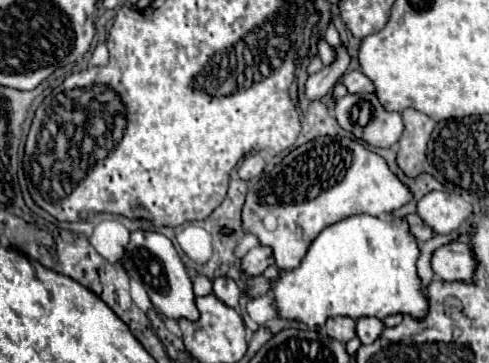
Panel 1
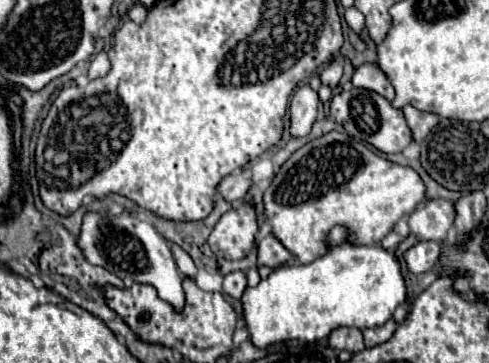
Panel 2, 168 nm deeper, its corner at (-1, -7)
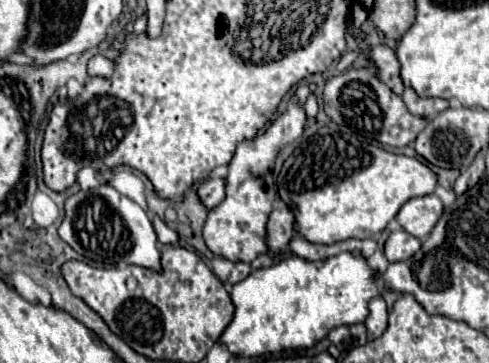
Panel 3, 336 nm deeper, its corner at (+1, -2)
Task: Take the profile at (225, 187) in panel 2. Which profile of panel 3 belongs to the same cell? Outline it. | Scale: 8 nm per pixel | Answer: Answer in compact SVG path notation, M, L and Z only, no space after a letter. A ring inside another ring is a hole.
M210 178L210 180L204 180L198 188L198 194L204 202L206 208L214 208L218 206L222 200L224 200L224 194L226 194L226 180L224 178Z

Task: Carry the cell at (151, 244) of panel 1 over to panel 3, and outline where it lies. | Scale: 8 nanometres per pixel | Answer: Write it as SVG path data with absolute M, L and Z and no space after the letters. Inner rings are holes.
M102 184L90 192L76 192L66 200L66 216L58 228L60 238L70 244L78 254L88 260L94 260L104 266L124 266L134 264L162 272L160 266L160 246L152 222L146 216L146 210L140 208L130 198L122 196L110 184Z

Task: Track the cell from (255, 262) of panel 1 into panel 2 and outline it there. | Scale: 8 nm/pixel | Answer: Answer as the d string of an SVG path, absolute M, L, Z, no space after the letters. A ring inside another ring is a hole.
M272 233L266 235L258 243L258 265L266 265L266 267L276 269L276 267L288 263L288 259L292 259L290 251L286 251L286 247L282 247L282 243Z

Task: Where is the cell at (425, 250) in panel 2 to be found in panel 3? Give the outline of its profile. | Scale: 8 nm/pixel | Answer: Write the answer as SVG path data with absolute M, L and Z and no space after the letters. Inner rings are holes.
M398 230L398 232L392 232L390 238L386 240L384 254L390 262L402 262L412 258L420 248L422 248L422 242L418 238L414 238L406 230Z

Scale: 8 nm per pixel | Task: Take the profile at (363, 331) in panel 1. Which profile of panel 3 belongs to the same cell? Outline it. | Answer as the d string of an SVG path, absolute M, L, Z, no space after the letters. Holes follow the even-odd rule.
M376 298L370 302L370 314L364 324L368 328L368 340L374 340L384 334L388 326L388 310L386 310L384 298Z

